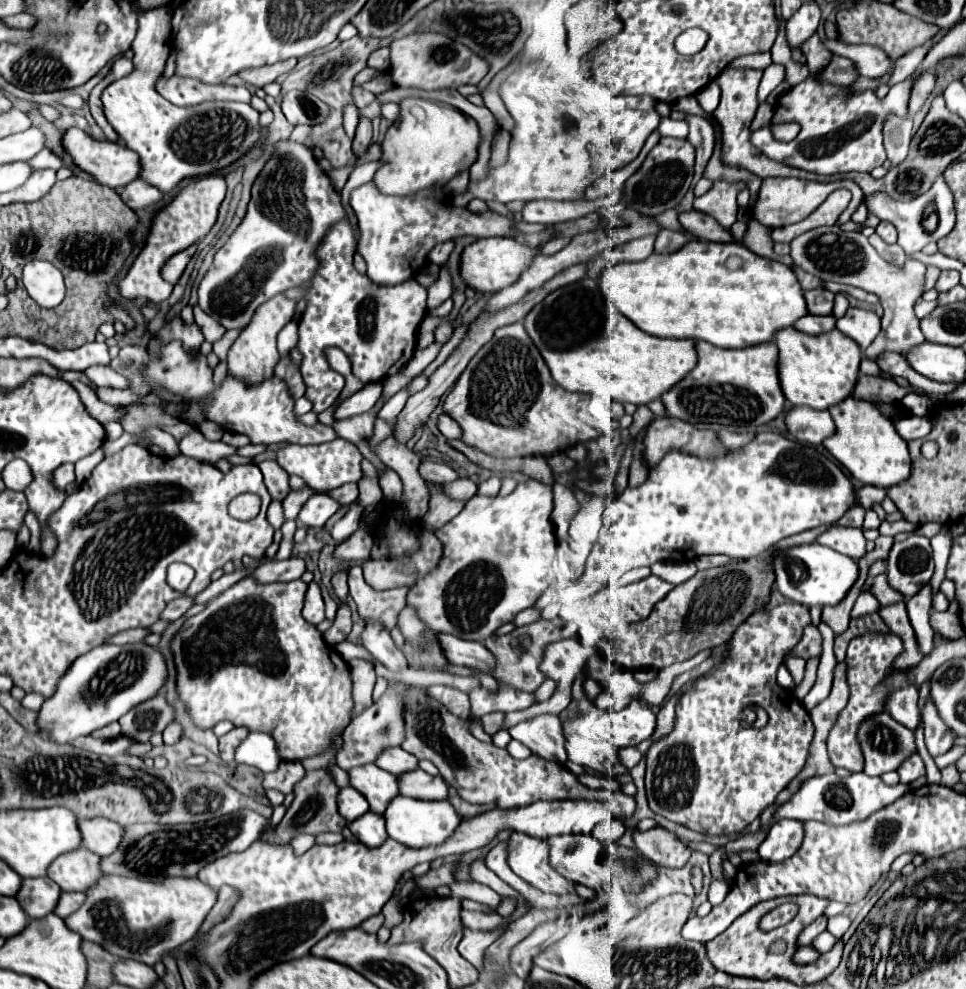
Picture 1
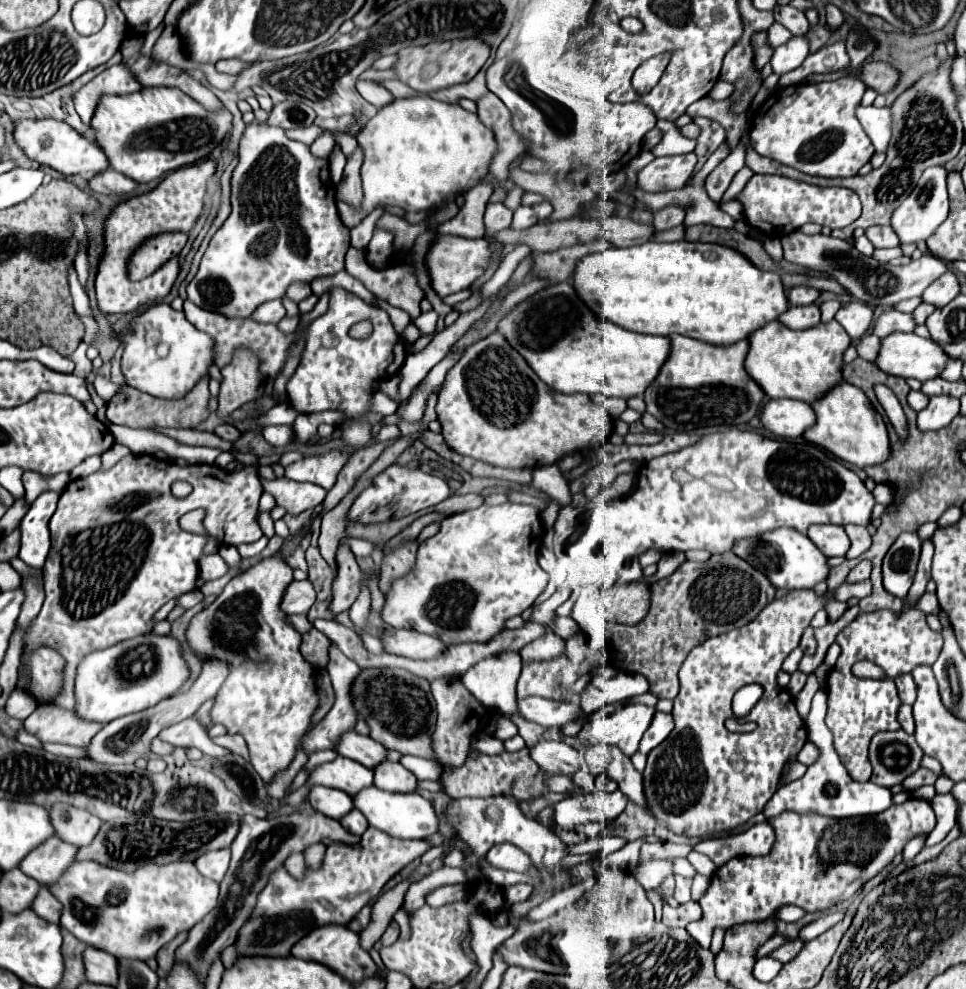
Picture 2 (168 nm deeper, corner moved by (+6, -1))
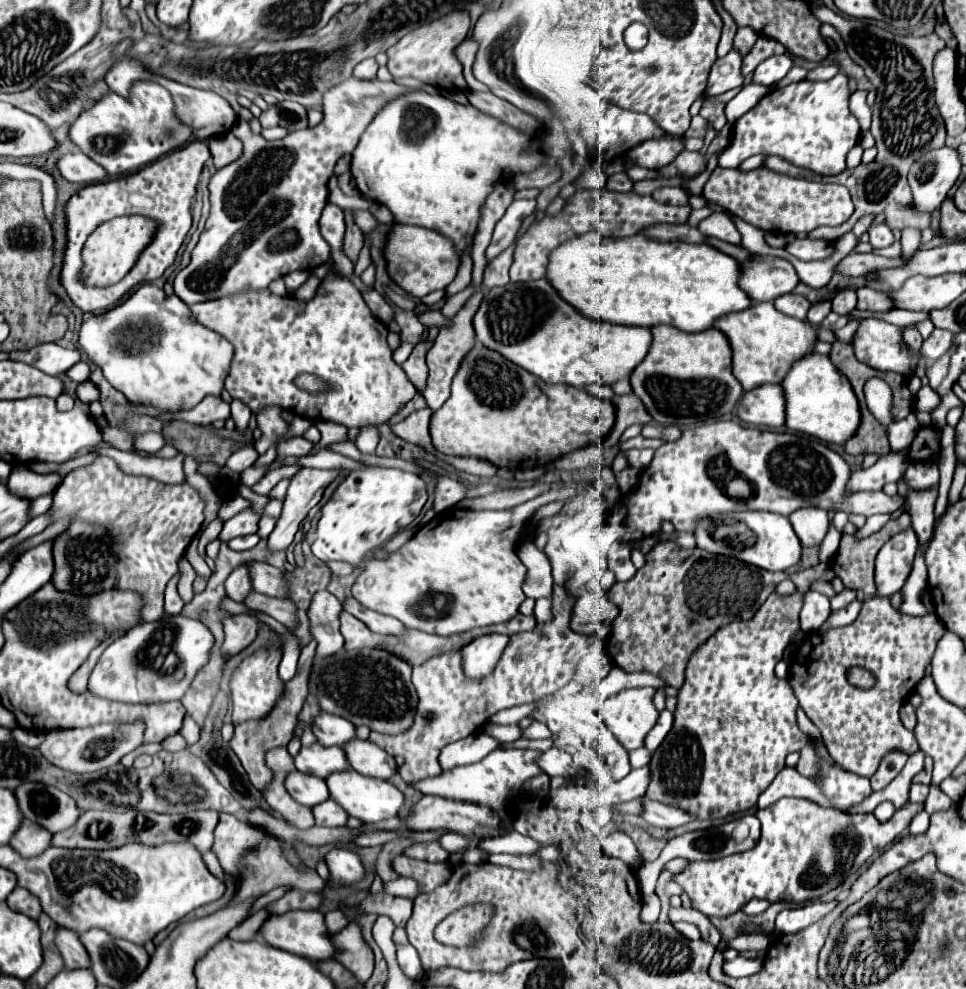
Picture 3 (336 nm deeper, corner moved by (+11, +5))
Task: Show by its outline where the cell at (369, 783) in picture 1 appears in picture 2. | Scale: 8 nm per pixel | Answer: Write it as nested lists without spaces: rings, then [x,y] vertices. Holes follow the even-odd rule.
[[[338,755],[334,761],[328,761],[328,763],[322,763],[322,765],[314,767],[308,781],[299,790],[290,794],[291,796],[285,797],[282,800],[283,805],[300,808],[305,796],[314,785],[340,789],[348,795],[354,795],[360,789],[372,785],[372,771],[358,765],[352,759],[346,759],[346,757]]]

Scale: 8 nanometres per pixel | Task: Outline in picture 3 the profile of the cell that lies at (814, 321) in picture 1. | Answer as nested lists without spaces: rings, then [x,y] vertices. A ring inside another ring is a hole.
[[[795,293],[777,297],[773,305],[775,305],[775,309],[781,311],[783,315],[789,315],[789,317],[795,317],[795,319],[805,319],[805,317],[807,317],[807,311],[809,311],[809,307],[811,307],[811,303],[809,303],[807,297],[795,295]]]

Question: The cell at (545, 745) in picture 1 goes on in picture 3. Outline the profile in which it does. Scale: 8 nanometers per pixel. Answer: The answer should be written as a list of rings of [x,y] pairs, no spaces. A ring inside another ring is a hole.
[[[551,747],[551,749],[547,749],[547,751],[543,751],[537,759],[535,759],[535,763],[539,765],[539,769],[543,771],[543,773],[547,773],[549,777],[555,777],[555,775],[559,775],[559,777],[573,777],[573,775],[577,775],[577,765],[573,763],[573,759],[571,759],[571,755],[567,753],[567,751],[563,751],[563,749],[559,749],[559,747]]]

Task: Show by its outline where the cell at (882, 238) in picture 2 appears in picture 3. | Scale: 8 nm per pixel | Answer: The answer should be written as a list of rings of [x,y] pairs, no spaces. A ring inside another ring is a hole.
[[[881,223],[881,225],[875,225],[875,227],[871,227],[869,229],[869,243],[873,245],[873,247],[889,247],[893,241],[895,241],[895,237],[893,237],[893,231],[885,225],[885,223]]]

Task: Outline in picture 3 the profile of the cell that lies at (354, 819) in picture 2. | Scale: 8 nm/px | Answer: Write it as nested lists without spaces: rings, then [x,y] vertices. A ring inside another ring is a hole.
[[[333,799],[315,805],[313,815],[315,815],[315,825],[319,827],[345,827],[349,821],[349,813],[345,813],[345,809],[341,809],[341,805],[337,805],[337,801]]]

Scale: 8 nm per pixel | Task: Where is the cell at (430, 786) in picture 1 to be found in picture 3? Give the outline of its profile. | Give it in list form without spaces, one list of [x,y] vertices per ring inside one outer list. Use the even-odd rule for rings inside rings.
[[[353,739],[349,745],[343,747],[349,759],[349,765],[367,777],[377,777],[377,779],[391,779],[397,773],[397,763],[395,757],[387,755],[383,749],[373,745],[371,741],[361,741]]]

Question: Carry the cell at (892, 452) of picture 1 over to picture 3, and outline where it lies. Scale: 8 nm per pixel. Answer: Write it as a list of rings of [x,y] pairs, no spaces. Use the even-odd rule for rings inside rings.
[[[811,353],[795,361],[783,381],[783,389],[787,397],[785,425],[789,429],[837,445],[845,445],[845,441],[857,433],[857,425],[861,423],[861,407],[857,395],[853,393],[849,379],[829,361],[829,357]]]

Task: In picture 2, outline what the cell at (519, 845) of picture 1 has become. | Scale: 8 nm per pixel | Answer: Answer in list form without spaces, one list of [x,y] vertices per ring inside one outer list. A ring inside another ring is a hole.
[[[508,843],[492,847],[488,851],[488,855],[486,855],[486,861],[492,867],[508,869],[508,871],[518,871],[518,873],[526,873],[532,867],[530,857],[526,857],[524,851],[518,851],[518,847],[508,845]]]

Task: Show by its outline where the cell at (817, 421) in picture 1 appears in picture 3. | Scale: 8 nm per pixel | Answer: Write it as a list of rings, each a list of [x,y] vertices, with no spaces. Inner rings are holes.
[[[761,385],[747,391],[737,407],[741,421],[765,427],[785,425],[785,391],[781,385]]]

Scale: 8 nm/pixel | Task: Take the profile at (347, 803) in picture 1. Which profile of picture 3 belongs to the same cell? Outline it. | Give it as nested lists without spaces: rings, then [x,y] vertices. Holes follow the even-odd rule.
[[[291,773],[287,779],[285,779],[285,787],[289,789],[289,795],[301,803],[301,805],[307,805],[307,807],[313,807],[313,805],[319,805],[323,801],[329,799],[329,789],[327,789],[327,783],[319,777],[311,777],[311,775],[305,775],[305,773]]]

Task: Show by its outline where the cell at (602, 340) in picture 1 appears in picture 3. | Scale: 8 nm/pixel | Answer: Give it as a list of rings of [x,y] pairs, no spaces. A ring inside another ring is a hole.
[[[547,279],[527,283],[507,283],[485,293],[473,317],[475,337],[489,349],[521,365],[545,383],[565,383],[587,387],[591,383],[613,385],[629,379],[633,369],[647,357],[653,335],[647,327],[615,325],[595,321],[559,297]]]

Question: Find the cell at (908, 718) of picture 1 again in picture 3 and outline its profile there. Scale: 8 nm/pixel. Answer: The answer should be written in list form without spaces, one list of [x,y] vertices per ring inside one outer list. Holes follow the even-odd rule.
[[[905,703],[903,707],[901,707],[901,721],[903,721],[903,725],[909,729],[909,731],[913,731],[913,727],[915,727],[915,723],[917,723],[917,717],[915,717],[915,707],[911,705],[911,703]]]

